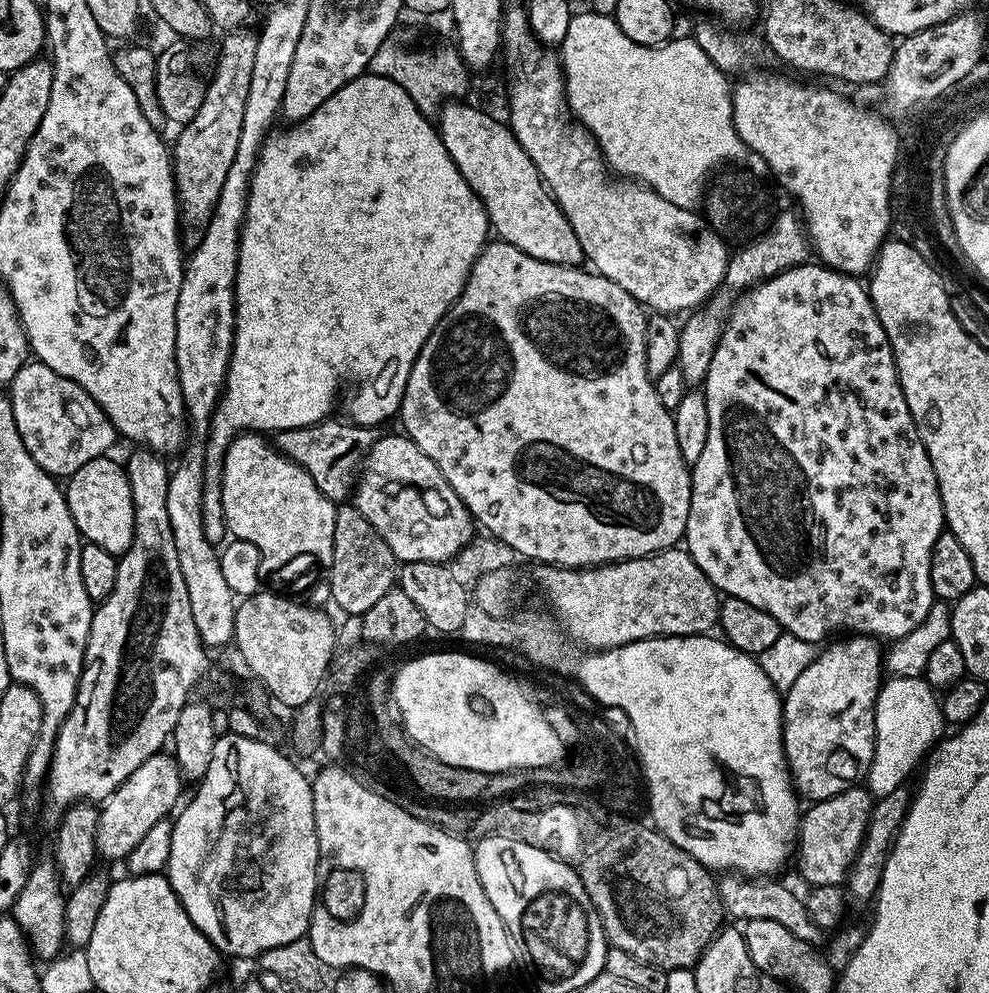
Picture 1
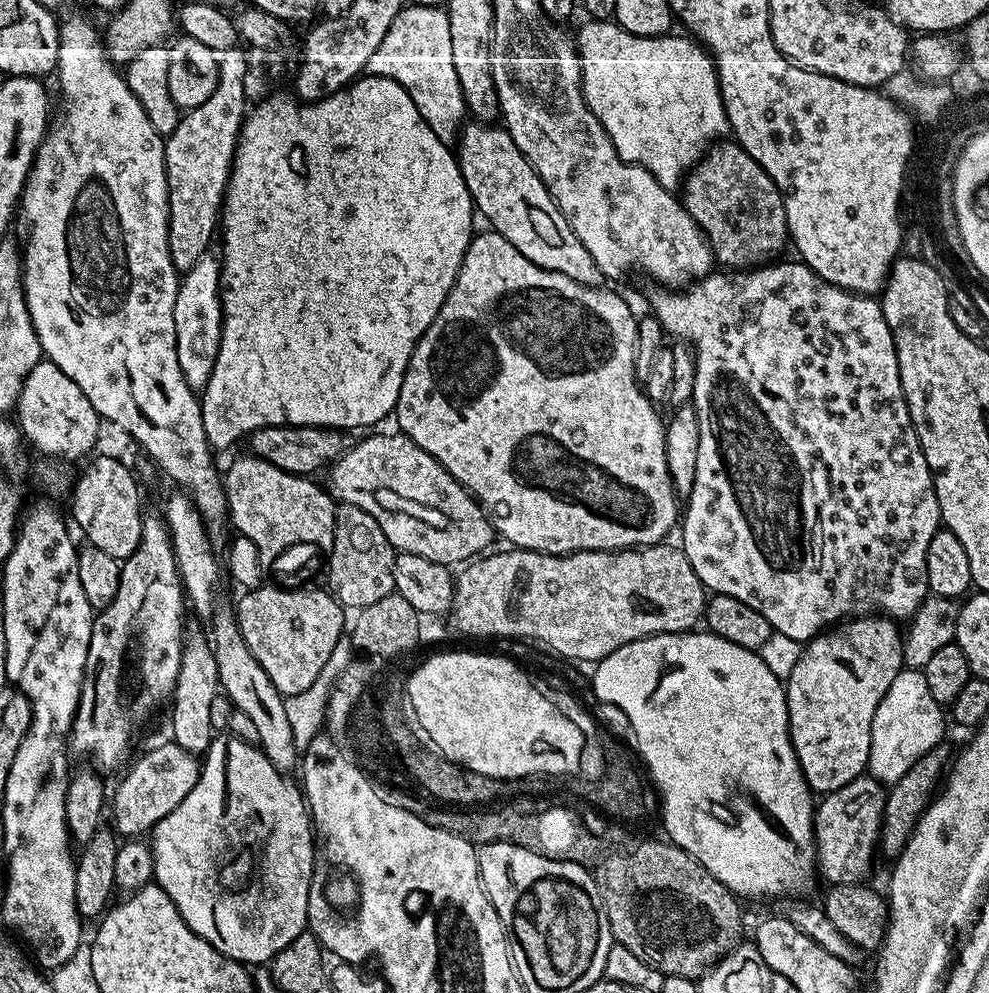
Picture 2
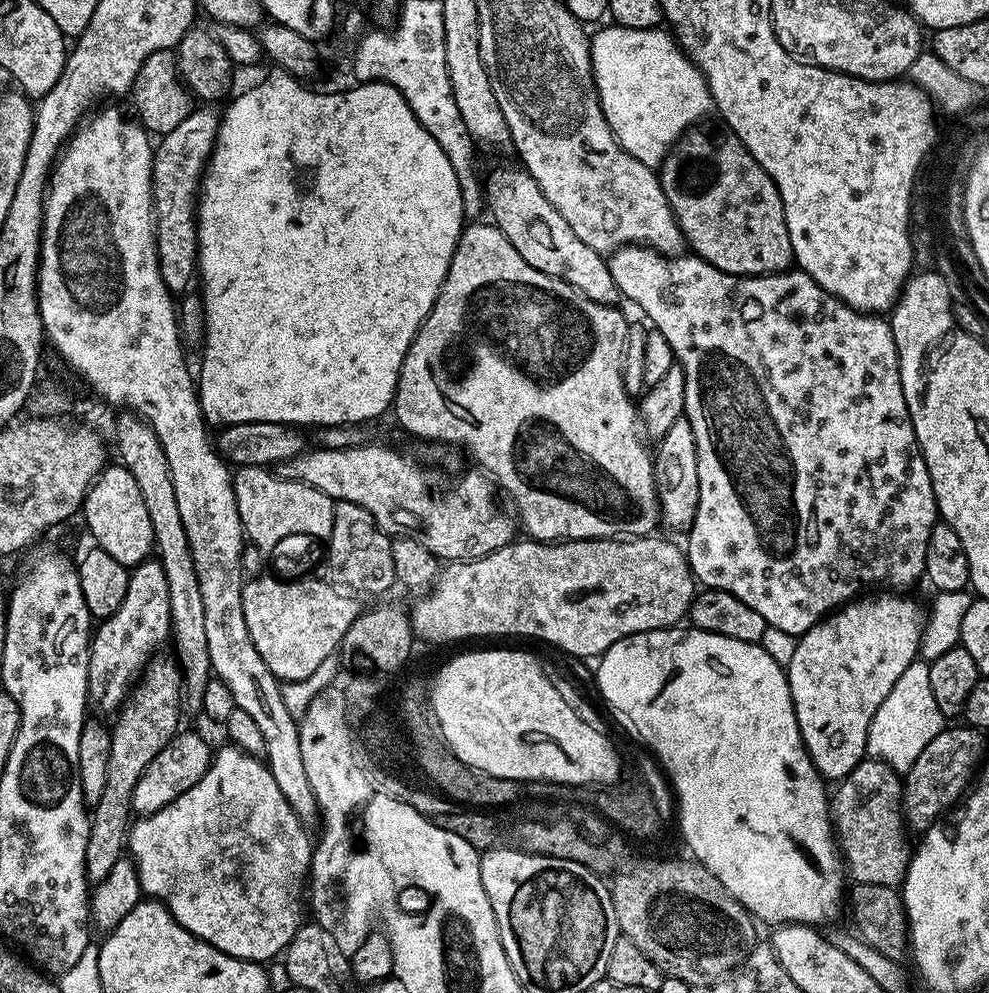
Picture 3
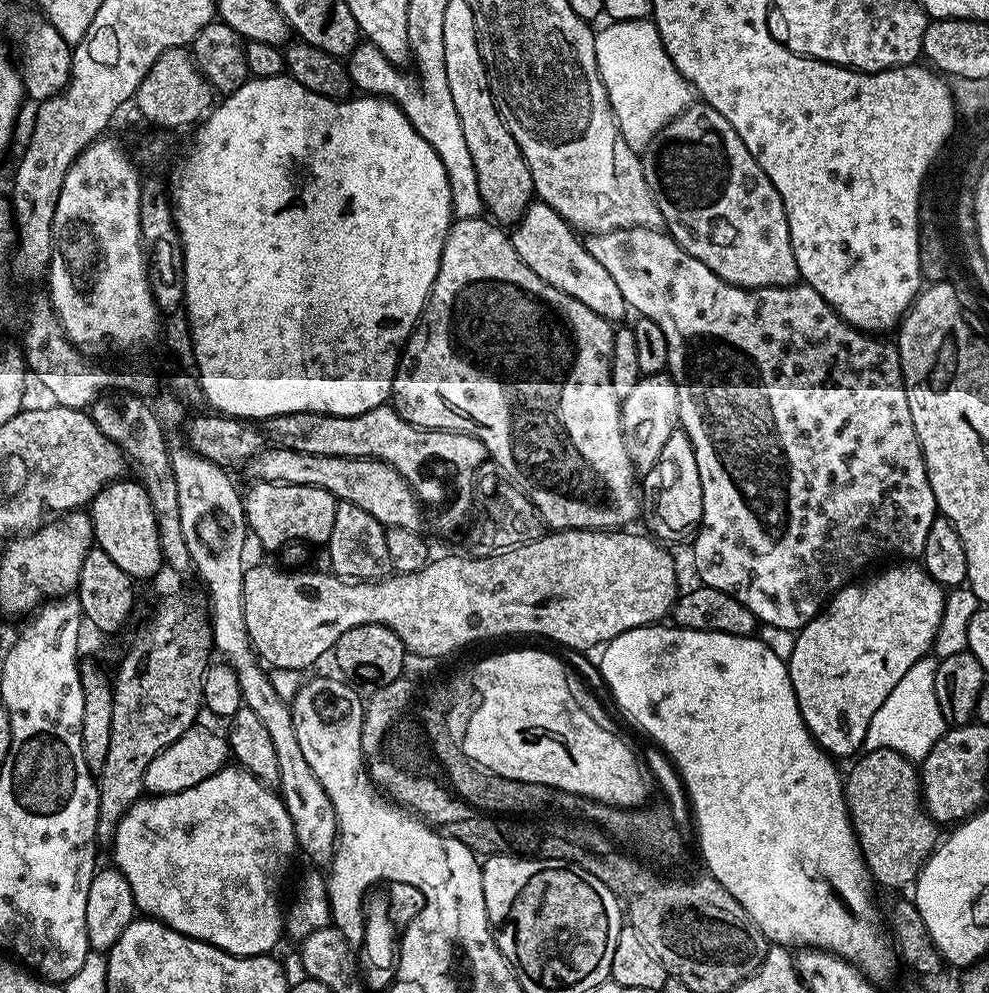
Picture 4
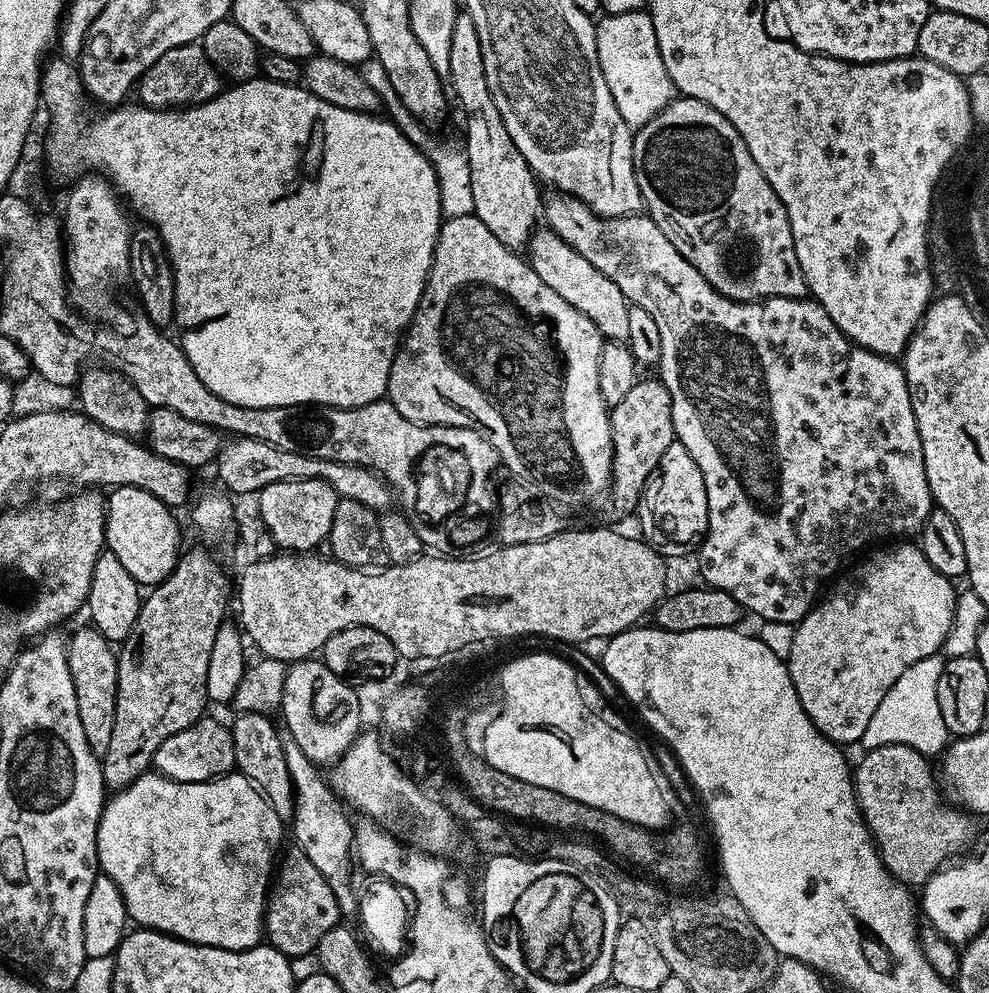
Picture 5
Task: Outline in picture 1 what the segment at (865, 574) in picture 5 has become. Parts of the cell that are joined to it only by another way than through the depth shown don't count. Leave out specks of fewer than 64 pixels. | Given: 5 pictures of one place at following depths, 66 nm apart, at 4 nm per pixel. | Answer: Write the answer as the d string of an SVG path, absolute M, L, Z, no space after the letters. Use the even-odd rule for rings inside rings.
M852 634L832 643L824 646L829 648L821 647L817 651L810 666L798 674L794 686L790 686L782 696L784 753L788 759L788 771L792 774L797 793L808 802L834 798L834 794L842 794L847 788L859 785L867 777L876 745L876 699L886 676L886 656L882 648L880 652L881 641Z

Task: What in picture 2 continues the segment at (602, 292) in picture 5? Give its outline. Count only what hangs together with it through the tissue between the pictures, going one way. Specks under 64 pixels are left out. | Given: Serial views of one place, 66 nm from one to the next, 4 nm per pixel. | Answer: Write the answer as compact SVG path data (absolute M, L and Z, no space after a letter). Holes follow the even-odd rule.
M492 122L465 123L458 137L458 159L462 178L472 195L475 211L479 215L481 212L492 223L489 224L491 231L502 234L502 238L506 238L506 242L510 242L510 246L514 246L518 254L530 258L534 266L544 268L548 272L561 272L566 274L566 278L574 278L574 282L579 284L595 288L605 283L606 278L598 270L594 258L590 258L590 250L586 250L586 246L578 242L574 230L570 230L566 218L561 214L560 207L554 202L552 195L546 190L542 178L534 170L534 166L530 166L522 150L514 146L514 138L510 138L507 128Z

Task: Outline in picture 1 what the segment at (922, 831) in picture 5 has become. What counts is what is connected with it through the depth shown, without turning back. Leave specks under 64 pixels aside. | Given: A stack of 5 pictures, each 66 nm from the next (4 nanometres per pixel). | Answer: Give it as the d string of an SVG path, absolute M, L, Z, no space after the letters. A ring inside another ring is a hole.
M853 786L834 798L815 801L812 808L803 813L800 821L800 834L796 838L794 865L804 872L804 880L812 888L820 886L843 885L848 878L854 858L864 841L866 826L874 797L867 787Z

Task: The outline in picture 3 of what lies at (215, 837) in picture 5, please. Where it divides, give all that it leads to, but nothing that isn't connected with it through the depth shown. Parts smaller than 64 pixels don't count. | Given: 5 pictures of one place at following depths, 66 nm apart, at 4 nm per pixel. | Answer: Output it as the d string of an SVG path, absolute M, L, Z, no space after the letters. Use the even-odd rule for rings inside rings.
M227 747L215 749L211 766L208 767L206 774L197 784L190 786L190 790L186 790L178 798L174 798L174 802L170 802L162 810L149 816L140 816L131 825L127 851L130 853L130 859L136 864L141 893L145 897L159 900L168 909L168 913L189 934L197 936L200 940L205 940L207 944L214 946L217 952L225 952L239 960L272 962L287 948L302 923L300 903L303 900L305 903L306 900L306 881L309 879L312 867L314 844L311 839L308 841L309 829L300 821L298 814L294 814L294 810L290 810L290 802L286 802L282 790L278 790L278 782L274 782L274 774L270 774L267 763L263 759L247 756L240 748Z

